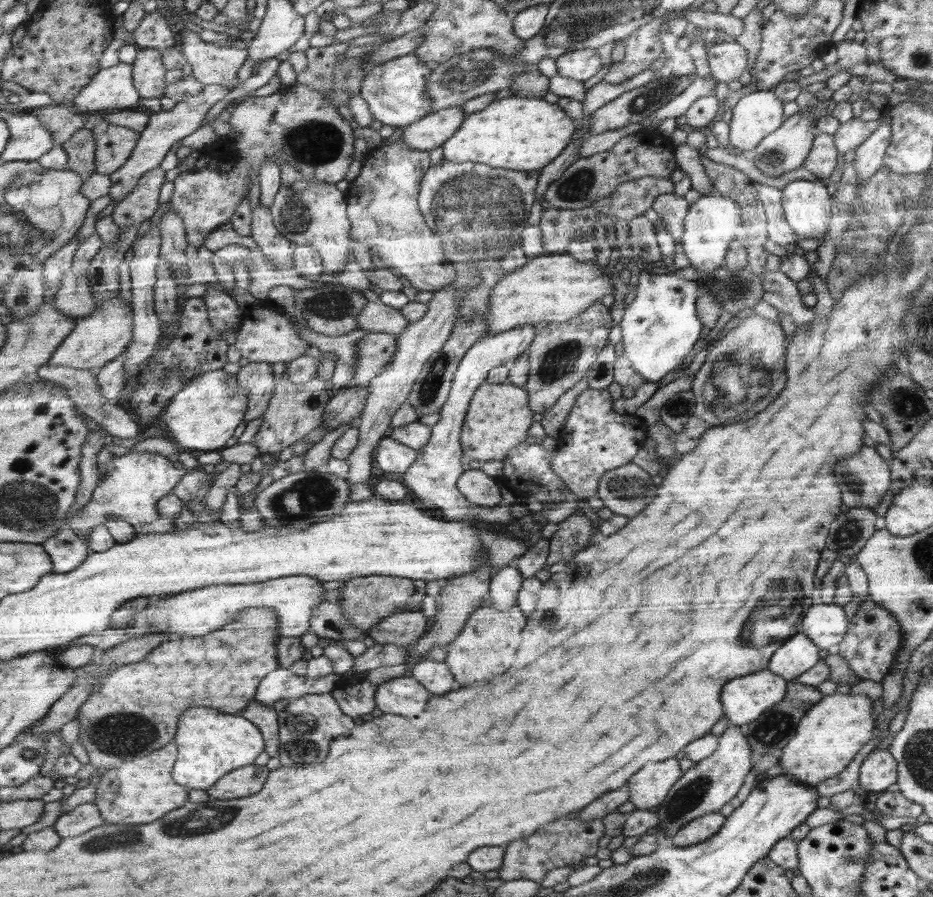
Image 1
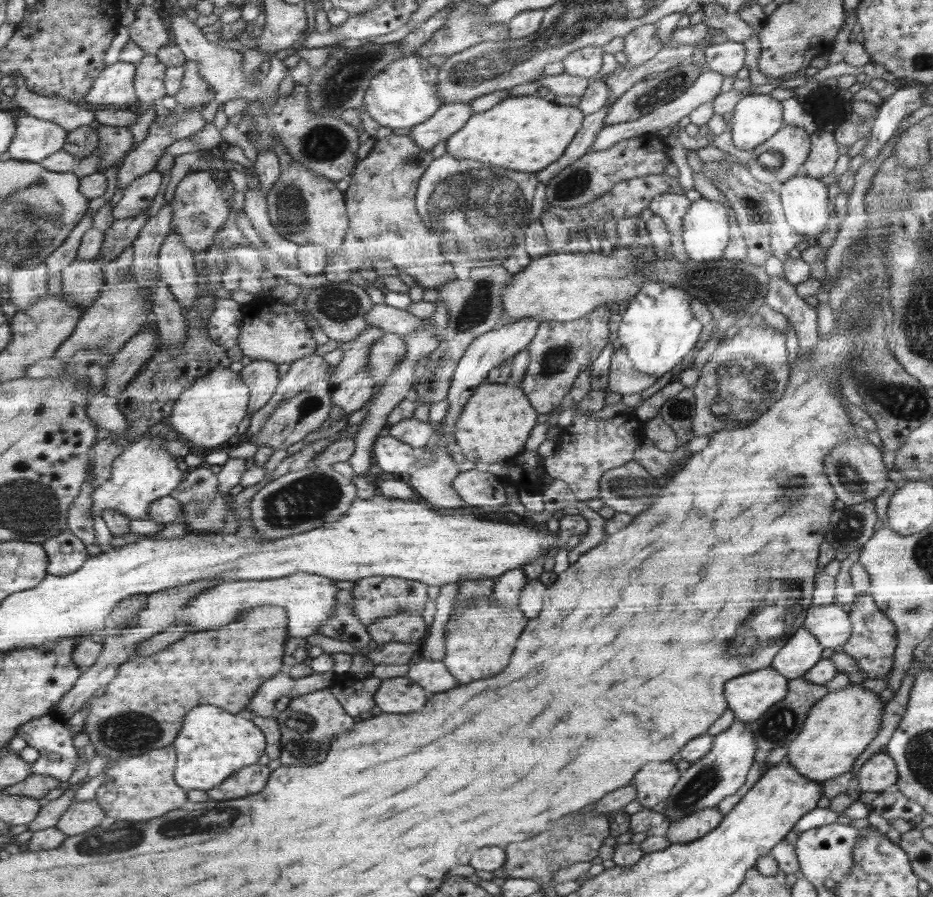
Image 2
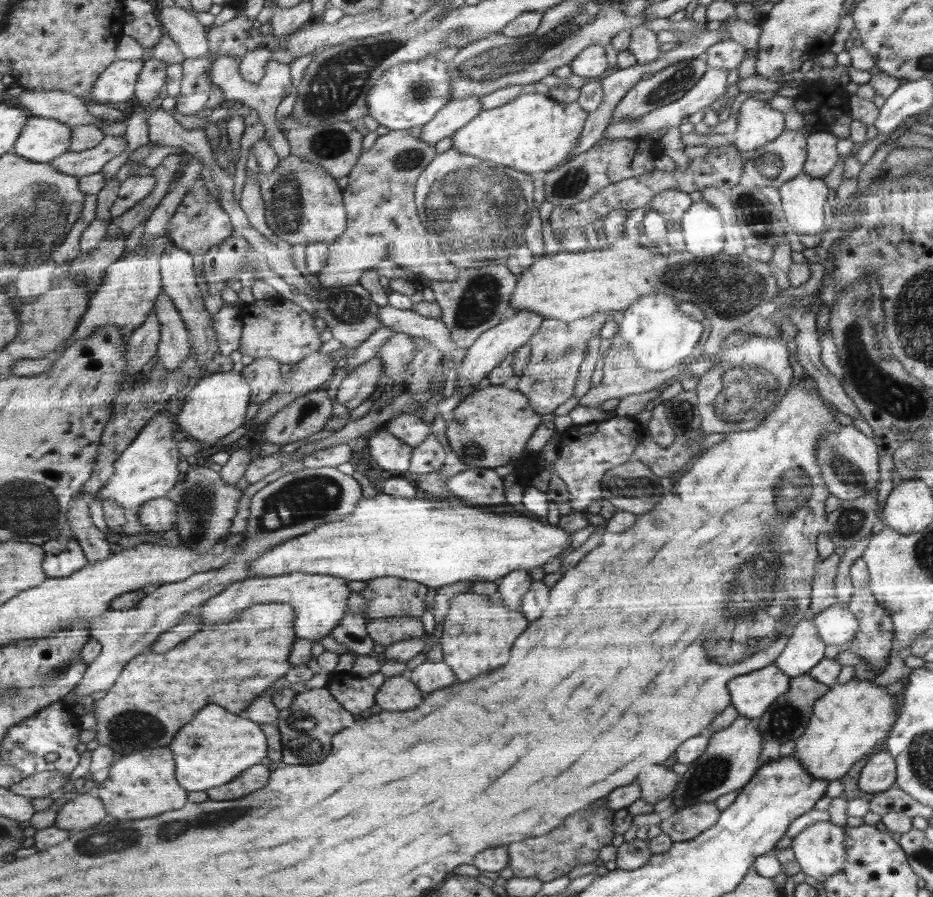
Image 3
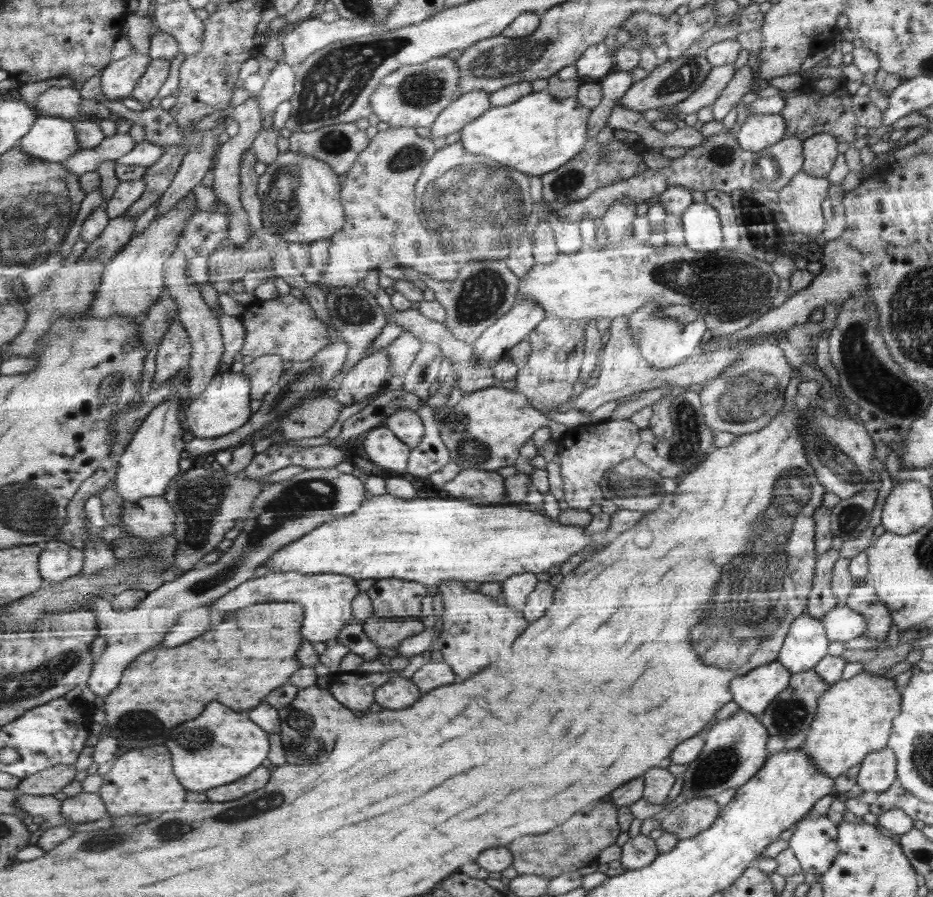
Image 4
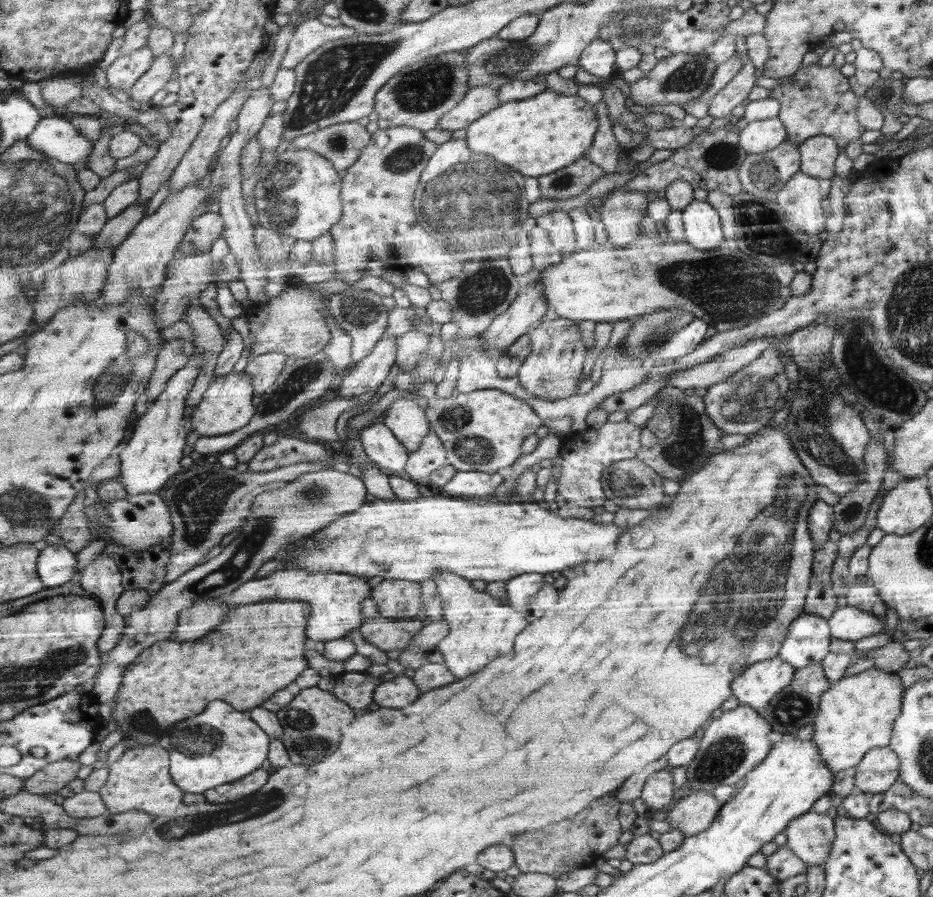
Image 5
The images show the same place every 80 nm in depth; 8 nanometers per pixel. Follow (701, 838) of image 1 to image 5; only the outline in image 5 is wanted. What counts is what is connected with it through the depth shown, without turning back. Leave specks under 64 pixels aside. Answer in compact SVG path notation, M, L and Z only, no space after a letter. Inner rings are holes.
M702 790L684 796L674 808L660 817L666 820L672 829L691 837L712 826L720 814L721 807L717 797Z

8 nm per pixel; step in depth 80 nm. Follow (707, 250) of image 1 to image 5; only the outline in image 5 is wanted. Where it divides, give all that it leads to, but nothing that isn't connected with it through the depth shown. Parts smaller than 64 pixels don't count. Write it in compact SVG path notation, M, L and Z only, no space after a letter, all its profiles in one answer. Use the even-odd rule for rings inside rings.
M694 200L682 210L685 238L694 248L719 247L725 240L718 212L706 201Z

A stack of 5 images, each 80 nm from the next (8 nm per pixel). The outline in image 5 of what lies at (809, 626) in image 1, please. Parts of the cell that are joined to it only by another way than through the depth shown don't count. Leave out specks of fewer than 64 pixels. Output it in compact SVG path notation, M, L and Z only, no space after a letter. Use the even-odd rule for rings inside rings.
M850 605L838 607L828 618L834 638L857 641L872 634L888 633L879 616Z

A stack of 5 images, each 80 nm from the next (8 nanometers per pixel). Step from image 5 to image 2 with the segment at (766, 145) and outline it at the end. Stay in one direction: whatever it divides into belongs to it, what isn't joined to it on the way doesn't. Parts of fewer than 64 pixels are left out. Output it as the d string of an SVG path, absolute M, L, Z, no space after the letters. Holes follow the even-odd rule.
M749 94L735 105L732 116L732 142L736 148L751 151L781 130L782 106L769 94Z

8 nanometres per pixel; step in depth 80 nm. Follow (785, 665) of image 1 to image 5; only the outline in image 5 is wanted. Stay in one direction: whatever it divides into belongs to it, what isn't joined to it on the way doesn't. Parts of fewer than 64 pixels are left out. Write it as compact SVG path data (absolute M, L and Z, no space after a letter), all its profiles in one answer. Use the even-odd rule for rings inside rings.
M806 613L806 616L799 616L789 627L779 657L795 669L821 661L828 654L830 631L828 620L820 615Z

